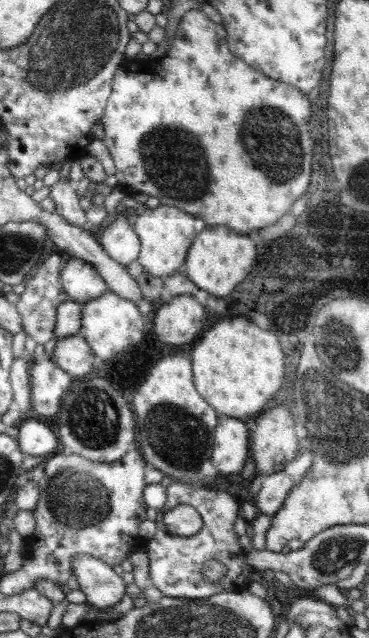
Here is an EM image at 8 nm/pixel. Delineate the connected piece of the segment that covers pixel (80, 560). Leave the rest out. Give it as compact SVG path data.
M79 553L72 561L72 573L91 606L111 607L125 595L123 578L98 557Z

